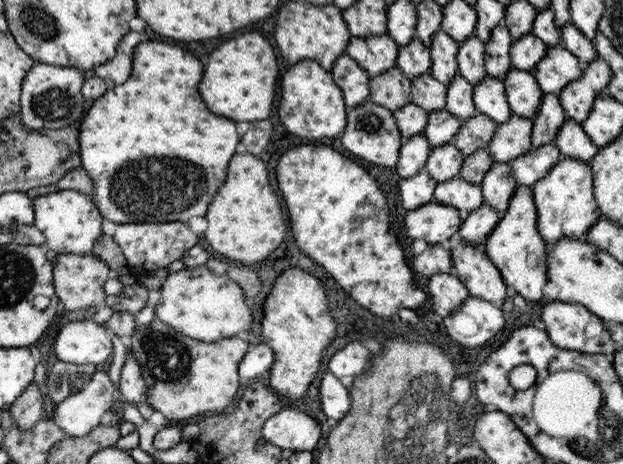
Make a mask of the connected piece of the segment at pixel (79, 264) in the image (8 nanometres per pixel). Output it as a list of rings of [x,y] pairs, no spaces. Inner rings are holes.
[[[58,252],[55,254],[55,259],[51,260],[51,264],[54,294],[66,311],[82,313],[88,308],[103,306],[105,295],[102,284],[113,274],[104,261],[92,254],[80,256],[80,254]]]

